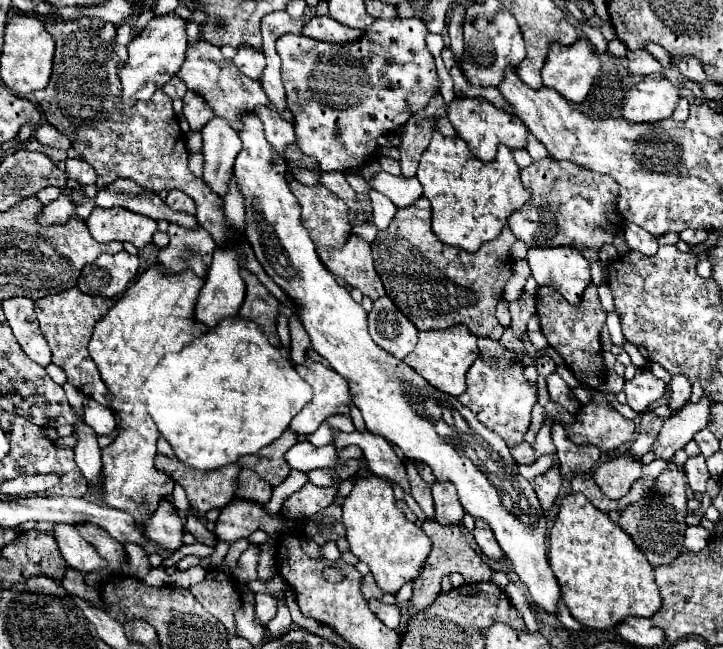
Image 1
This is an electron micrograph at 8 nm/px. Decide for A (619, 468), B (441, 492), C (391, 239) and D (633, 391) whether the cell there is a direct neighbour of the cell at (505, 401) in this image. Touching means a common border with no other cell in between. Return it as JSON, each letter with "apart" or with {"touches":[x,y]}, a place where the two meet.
{"A":"apart","B":"apart","C":{"touches":[488,338]},"D":"apart"}

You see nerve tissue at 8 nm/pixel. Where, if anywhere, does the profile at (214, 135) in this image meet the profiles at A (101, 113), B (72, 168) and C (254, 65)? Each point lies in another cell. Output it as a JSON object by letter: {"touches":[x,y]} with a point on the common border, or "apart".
{"A":{"touches":[209,188]},"B":"apart","C":"apart"}

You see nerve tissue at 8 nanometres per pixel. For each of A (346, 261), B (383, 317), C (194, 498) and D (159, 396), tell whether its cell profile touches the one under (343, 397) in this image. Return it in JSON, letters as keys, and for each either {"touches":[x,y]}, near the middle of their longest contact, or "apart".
{"A":"apart","B":"apart","C":"apart","D":{"touches":[311,391]}}

